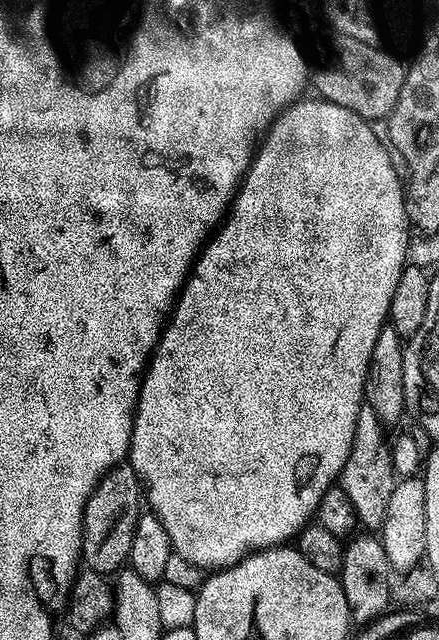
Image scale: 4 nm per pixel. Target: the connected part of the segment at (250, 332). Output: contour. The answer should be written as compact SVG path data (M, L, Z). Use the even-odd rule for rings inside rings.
M314 98L315 100L300 99L291 104L289 108L281 111L275 121L267 128L261 143L251 161L250 168L247 169L246 176L243 177L236 193L234 201L222 221L221 227L208 239L203 245L174 305L173 311L169 316L169 323L162 329L158 344L155 345L154 353L145 369L145 375L139 386L139 400L135 404L135 425L131 431L131 450L129 453L129 462L135 468L135 472L140 478L142 487L145 489L145 500L149 505L153 515L165 526L165 530L171 539L171 547L176 557L184 556L191 564L196 564L199 568L206 570L222 570L230 568L233 564L238 564L252 552L260 551L264 548L274 548L276 546L286 545L294 541L299 533L312 523L313 517L319 511L321 498L329 489L340 479L340 472L345 466L346 459L349 458L351 443L354 438L354 428L357 426L359 412L365 408L363 398L363 379L367 376L367 367L373 354L373 346L377 343L377 338L381 330L389 320L389 306L393 298L393 290L397 290L397 278L401 278L405 265L408 263L407 249L409 241L409 221L407 219L407 202L405 199L405 184L401 179L400 169L389 151L388 145L374 132L372 125L353 110L345 106L337 106L329 100Z

